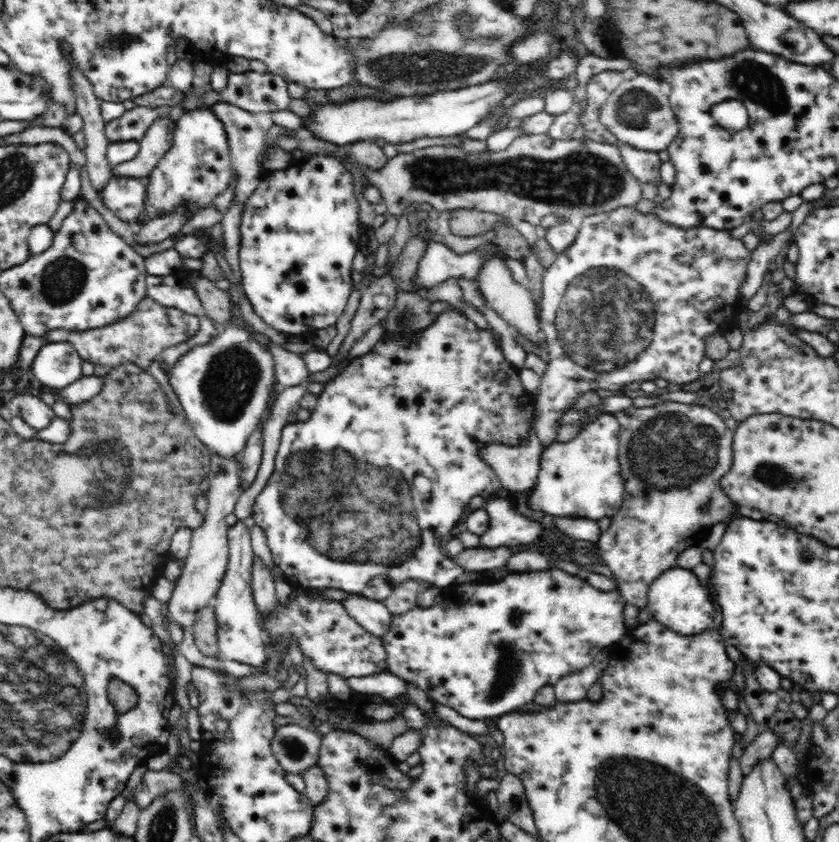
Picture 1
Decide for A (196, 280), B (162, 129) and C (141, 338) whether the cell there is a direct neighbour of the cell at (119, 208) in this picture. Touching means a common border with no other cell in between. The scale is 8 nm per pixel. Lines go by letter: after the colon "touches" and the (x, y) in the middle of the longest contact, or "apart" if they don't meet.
A: apart
B: touches (129, 176)
C: apart

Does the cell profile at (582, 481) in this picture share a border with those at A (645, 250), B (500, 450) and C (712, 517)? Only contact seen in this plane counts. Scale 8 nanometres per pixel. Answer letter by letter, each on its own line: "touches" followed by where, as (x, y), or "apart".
A: touches (550, 443)
B: touches (537, 472)
C: touches (618, 463)

